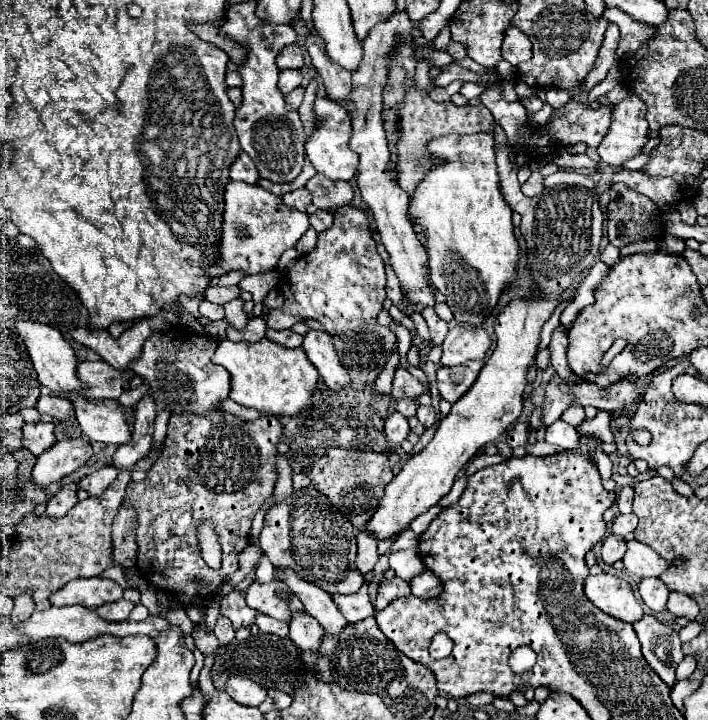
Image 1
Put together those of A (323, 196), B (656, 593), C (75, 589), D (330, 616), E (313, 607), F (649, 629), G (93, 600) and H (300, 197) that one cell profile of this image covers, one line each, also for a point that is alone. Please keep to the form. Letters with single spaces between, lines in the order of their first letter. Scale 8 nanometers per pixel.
A
B
C G
D E
F
H

